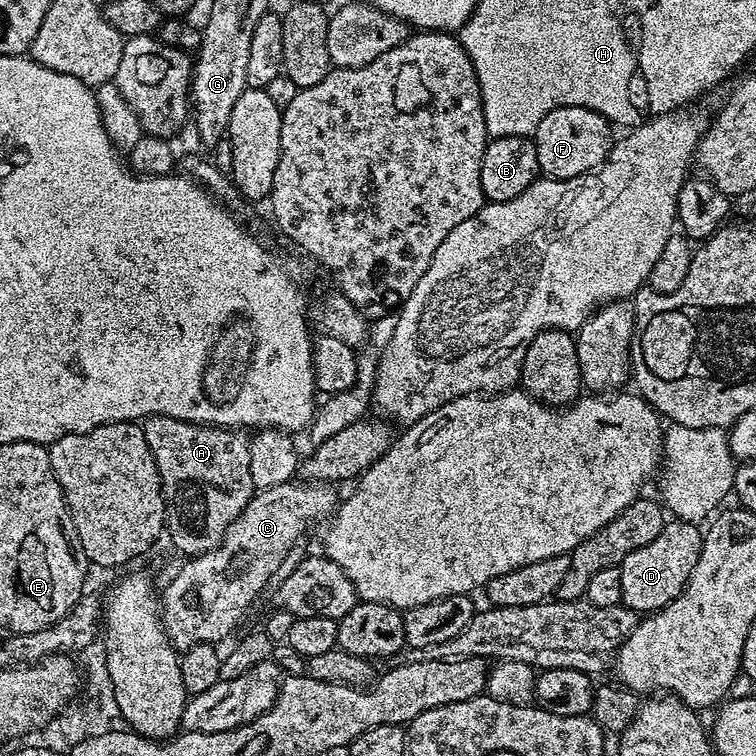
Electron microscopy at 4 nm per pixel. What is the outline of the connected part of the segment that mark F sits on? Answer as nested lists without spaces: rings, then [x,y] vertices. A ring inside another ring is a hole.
[[[566,106],[555,108],[538,122],[534,133],[537,169],[549,180],[569,180],[599,168],[608,158],[614,143],[613,125],[602,115],[597,115],[596,132],[584,132],[590,113],[587,108]]]

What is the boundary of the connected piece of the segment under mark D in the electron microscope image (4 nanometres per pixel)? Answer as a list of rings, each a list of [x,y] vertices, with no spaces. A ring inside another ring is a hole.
[[[669,519],[654,542],[642,546],[642,550],[634,550],[634,554],[626,554],[619,564],[622,586],[620,603],[638,614],[651,614],[678,598],[690,578],[690,570],[694,570],[698,563],[703,541],[703,531],[697,525]]]

